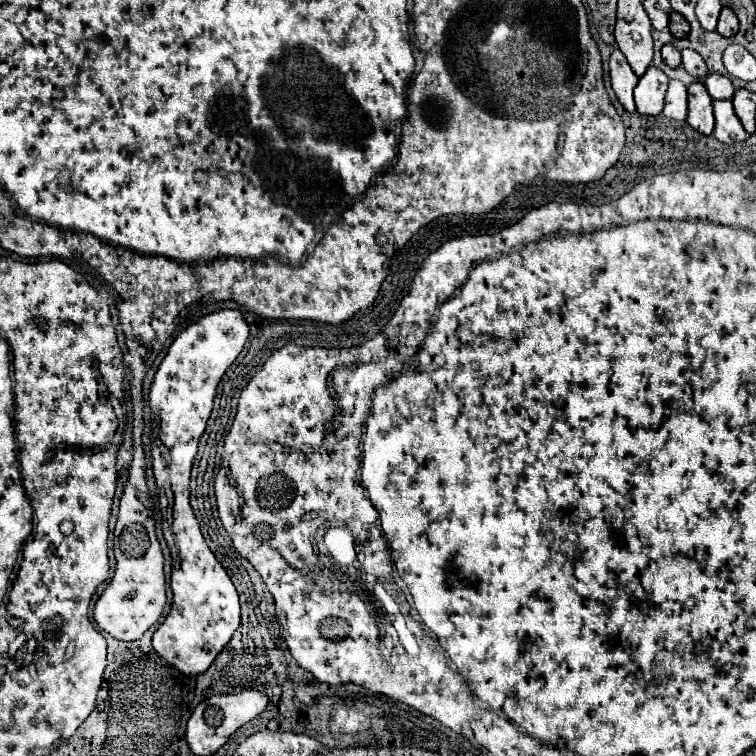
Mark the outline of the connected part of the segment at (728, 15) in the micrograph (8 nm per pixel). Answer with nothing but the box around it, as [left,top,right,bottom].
[717,8,739,36]

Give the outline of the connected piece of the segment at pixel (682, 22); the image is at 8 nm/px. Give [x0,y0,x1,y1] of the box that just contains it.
[669,12,689,38]

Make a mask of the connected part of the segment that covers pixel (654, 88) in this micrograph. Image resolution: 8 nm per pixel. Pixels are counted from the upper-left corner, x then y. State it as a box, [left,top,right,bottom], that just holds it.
[635,66,667,116]

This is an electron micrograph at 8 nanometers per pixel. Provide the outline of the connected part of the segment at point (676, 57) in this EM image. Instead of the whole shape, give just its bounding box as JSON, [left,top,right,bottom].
[661,44,681,68]

